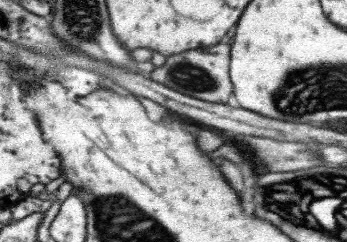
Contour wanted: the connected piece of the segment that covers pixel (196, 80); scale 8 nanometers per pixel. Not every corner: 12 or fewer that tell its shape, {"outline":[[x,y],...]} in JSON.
{"outline":[[216,44],[165,57],[149,80],[226,104],[230,48]]}

